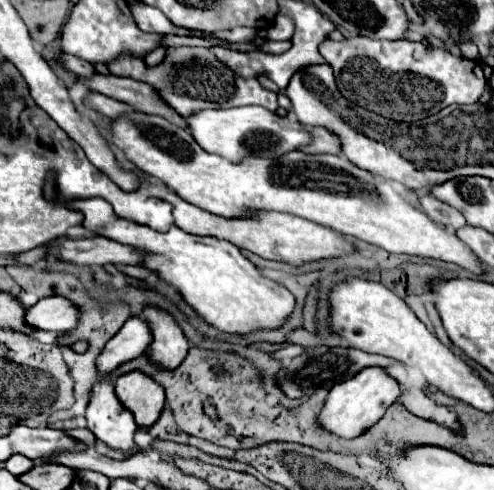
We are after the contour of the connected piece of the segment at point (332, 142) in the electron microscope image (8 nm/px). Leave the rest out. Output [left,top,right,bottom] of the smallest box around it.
[300,127,340,153]

